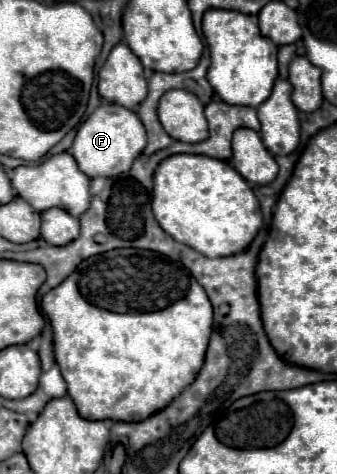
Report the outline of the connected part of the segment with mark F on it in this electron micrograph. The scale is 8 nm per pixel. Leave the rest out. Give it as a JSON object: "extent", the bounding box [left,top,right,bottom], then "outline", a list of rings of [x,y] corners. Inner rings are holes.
{"extent":[70,102,146,178],"outline":[[[102,102],[78,128],[70,154],[74,156],[78,168],[88,178],[98,178],[98,176],[110,178],[126,172],[136,160],[136,156],[144,150],[144,146],[146,146],[146,130],[142,128],[142,122],[138,120],[136,112],[122,108],[118,104]]]}

